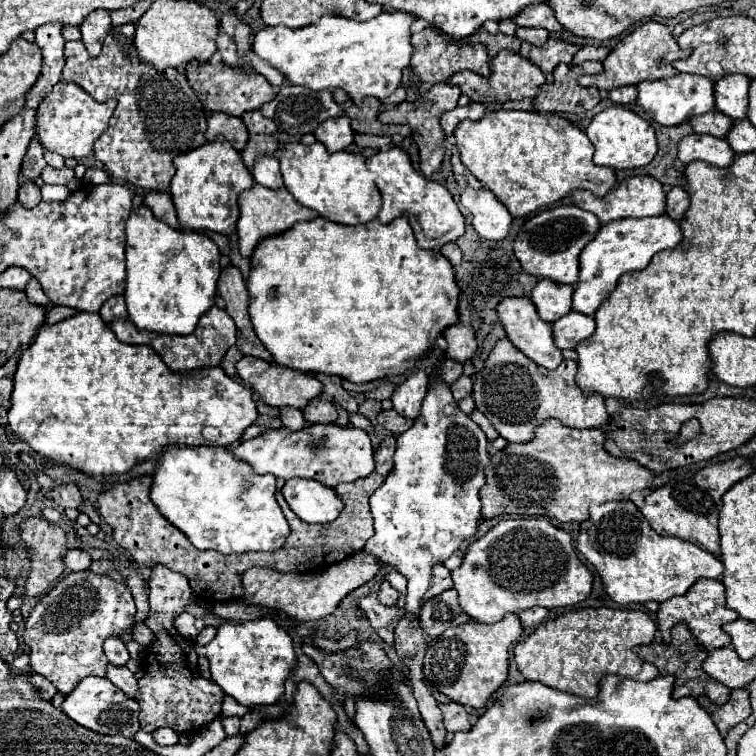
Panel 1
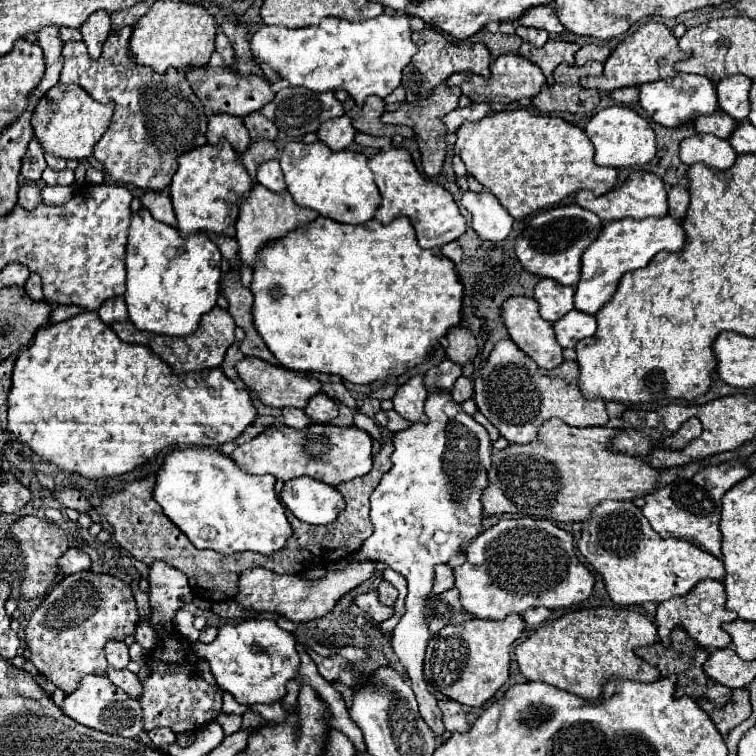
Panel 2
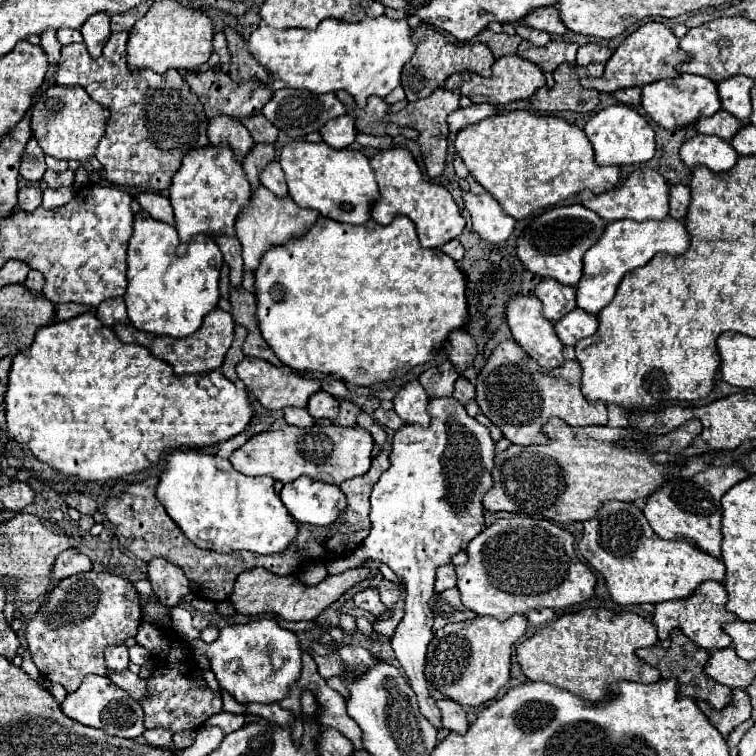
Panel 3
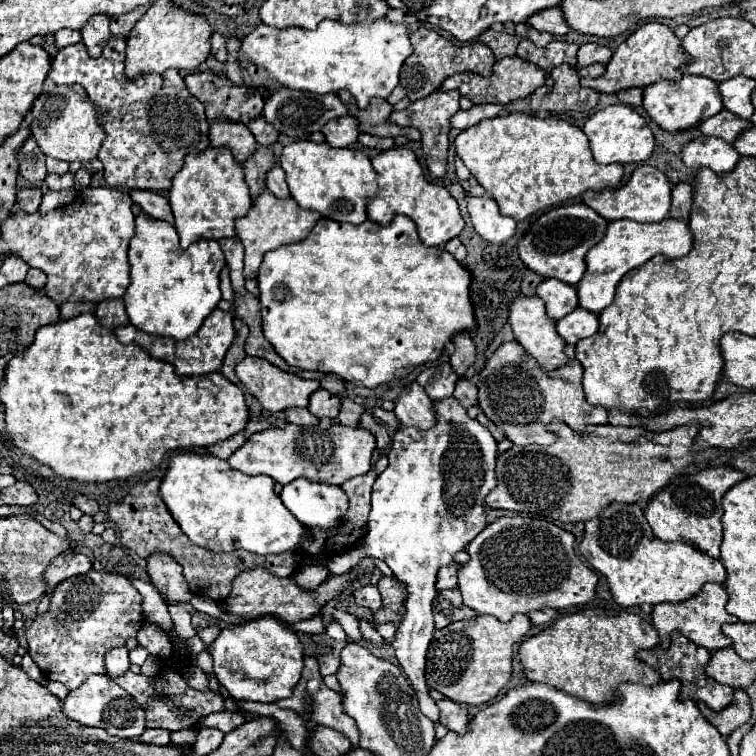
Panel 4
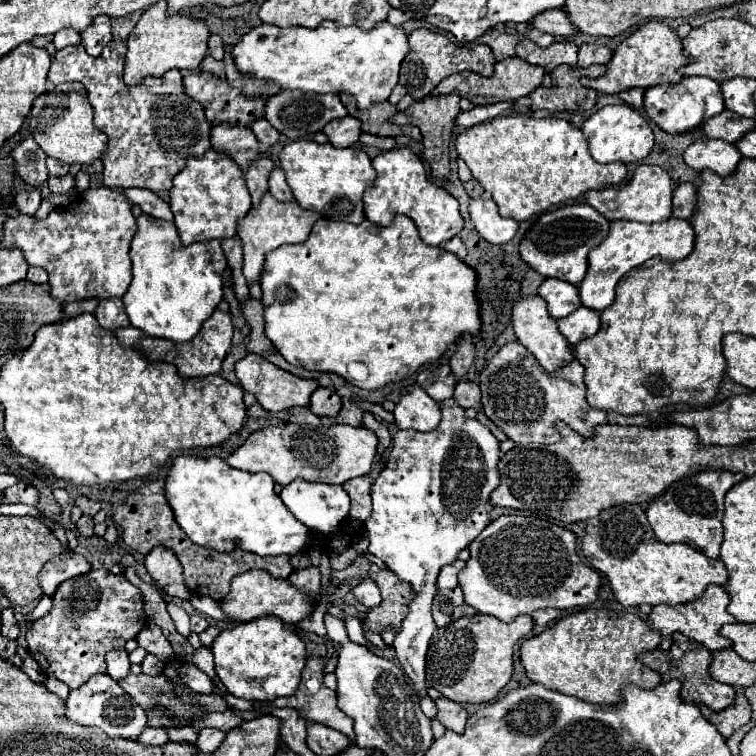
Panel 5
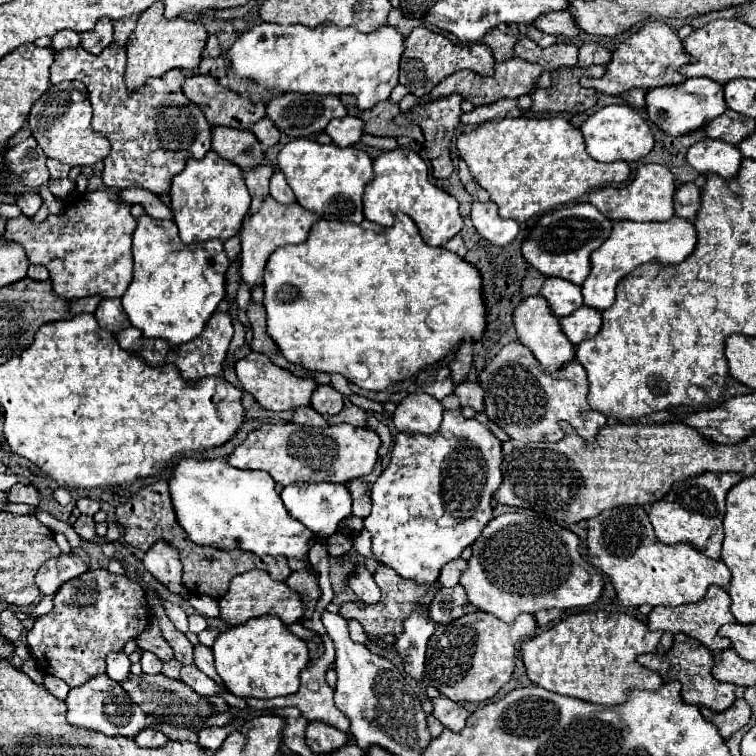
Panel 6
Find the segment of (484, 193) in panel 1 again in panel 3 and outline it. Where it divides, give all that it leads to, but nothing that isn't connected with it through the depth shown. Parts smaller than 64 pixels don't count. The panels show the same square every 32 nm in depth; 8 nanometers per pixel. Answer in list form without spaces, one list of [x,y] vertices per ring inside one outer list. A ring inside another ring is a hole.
[[[464,192],[462,198],[464,198],[464,208],[472,216],[472,228],[478,232],[482,240],[498,244],[512,234],[516,220],[500,208],[498,200],[492,194]]]

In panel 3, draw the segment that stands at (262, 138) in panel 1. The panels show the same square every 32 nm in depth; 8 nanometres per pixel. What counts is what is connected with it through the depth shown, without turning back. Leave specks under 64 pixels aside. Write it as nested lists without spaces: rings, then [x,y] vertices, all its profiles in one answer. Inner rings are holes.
[[[254,144],[256,148],[252,148],[246,158],[242,160],[242,166],[246,170],[246,176],[250,180],[250,186],[252,190],[256,190],[256,186],[260,186],[260,180],[258,180],[258,174],[260,170],[272,162],[276,158],[276,150],[272,144]]]

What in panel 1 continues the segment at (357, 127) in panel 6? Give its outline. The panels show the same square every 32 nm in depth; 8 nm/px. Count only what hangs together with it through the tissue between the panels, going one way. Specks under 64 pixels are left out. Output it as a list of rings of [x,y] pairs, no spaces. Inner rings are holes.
[[[348,116],[330,118],[330,120],[322,122],[320,128],[316,128],[312,134],[316,136],[318,142],[322,142],[328,148],[328,152],[348,148],[352,144],[352,138],[354,138],[354,132],[350,128],[350,118]]]

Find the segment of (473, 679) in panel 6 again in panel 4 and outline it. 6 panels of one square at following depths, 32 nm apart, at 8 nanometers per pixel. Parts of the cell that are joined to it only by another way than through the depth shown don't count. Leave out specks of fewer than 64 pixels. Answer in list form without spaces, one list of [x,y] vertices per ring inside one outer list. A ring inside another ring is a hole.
[[[516,614],[510,622],[500,622],[494,616],[474,616],[436,630],[426,660],[428,686],[458,704],[486,704],[510,680],[514,644],[528,634],[530,626],[526,614]]]

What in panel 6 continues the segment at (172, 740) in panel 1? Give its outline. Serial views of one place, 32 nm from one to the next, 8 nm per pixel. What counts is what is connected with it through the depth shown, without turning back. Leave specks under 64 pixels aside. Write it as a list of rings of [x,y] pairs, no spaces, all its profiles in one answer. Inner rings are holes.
[[[144,728],[144,732],[140,732],[140,736],[134,738],[134,742],[148,746],[148,748],[156,748],[156,746],[164,746],[168,742],[168,738],[166,738],[166,734],[162,734],[156,728]]]

